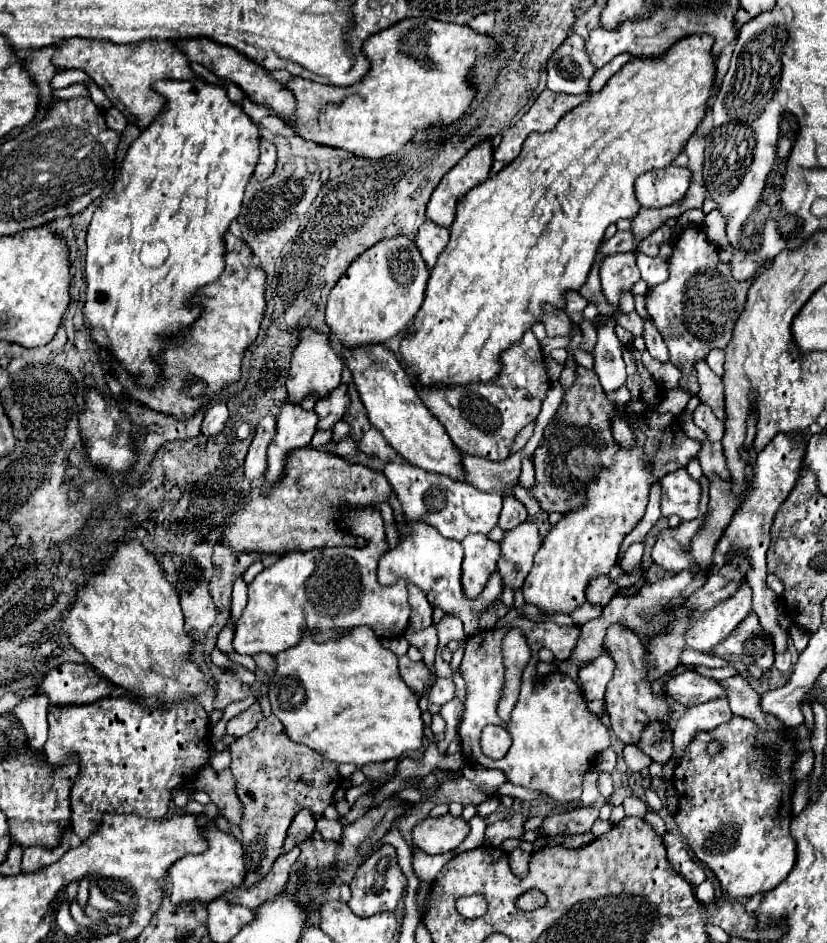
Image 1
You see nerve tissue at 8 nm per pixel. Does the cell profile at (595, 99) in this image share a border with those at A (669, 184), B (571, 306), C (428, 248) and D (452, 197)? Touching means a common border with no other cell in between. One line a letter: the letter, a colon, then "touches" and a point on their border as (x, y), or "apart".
A: touches (640, 175)
B: touches (564, 293)
C: touches (443, 248)
D: touches (463, 198)

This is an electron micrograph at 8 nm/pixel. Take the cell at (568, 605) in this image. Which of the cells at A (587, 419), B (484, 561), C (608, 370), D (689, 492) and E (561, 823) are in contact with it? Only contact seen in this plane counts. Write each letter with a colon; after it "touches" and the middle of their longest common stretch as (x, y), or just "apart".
A: touches (589, 480)
B: apart
C: touches (624, 365)
D: touches (670, 473)
E: apart

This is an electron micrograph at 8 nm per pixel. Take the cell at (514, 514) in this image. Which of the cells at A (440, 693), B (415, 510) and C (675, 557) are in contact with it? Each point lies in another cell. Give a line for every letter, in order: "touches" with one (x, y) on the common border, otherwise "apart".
A: apart
B: touches (500, 511)
C: apart

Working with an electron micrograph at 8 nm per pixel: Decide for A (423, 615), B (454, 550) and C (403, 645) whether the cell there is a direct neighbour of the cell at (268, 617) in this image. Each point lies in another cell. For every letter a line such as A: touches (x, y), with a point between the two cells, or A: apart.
A: touches (408, 604)
B: touches (378, 577)
C: touches (392, 637)

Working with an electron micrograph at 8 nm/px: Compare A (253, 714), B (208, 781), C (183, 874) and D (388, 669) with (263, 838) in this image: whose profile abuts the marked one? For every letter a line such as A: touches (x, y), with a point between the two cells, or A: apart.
A: touches (252, 729)
B: touches (236, 795)
C: touches (243, 861)
D: touches (303, 743)

